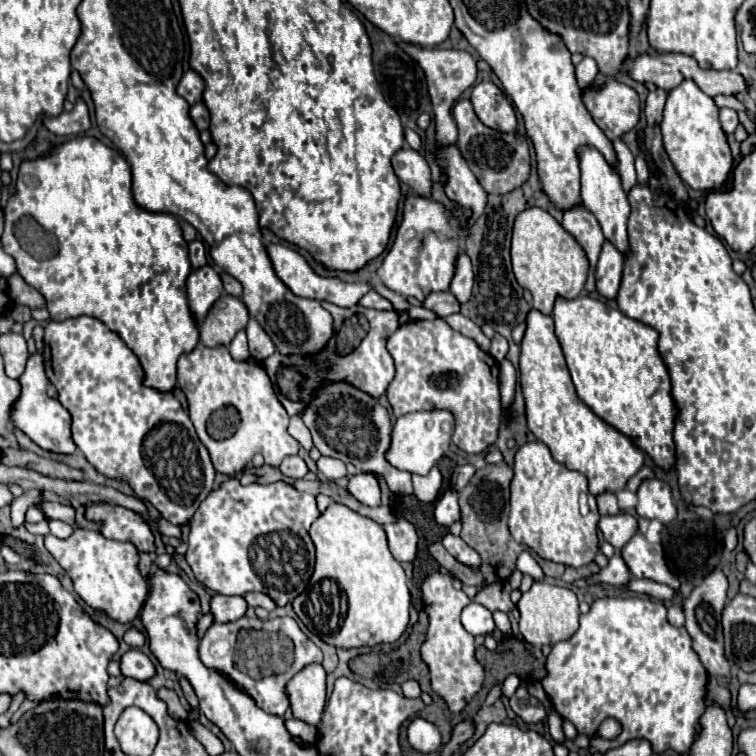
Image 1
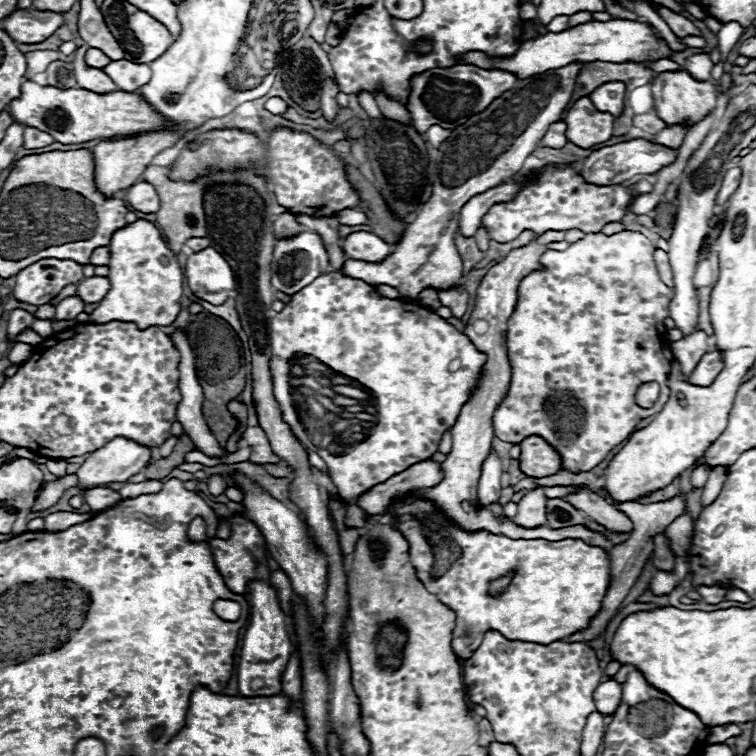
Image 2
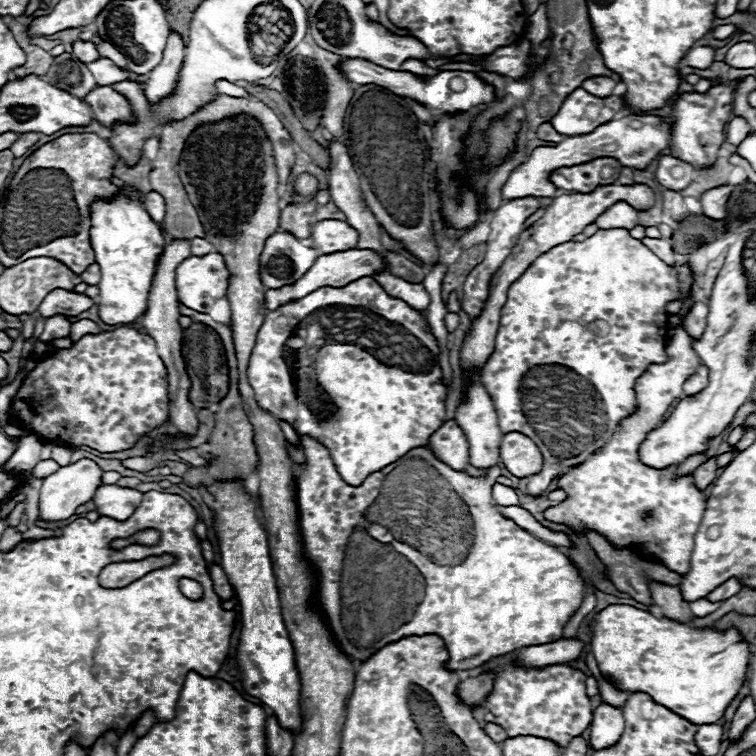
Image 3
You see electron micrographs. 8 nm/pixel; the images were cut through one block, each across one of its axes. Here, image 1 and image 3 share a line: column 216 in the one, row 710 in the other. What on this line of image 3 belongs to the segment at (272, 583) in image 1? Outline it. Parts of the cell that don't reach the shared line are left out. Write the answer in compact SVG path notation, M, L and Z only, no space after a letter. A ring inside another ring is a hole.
M494 658L482 664L482 670L496 670L494 688L484 700L488 712L494 714L494 724L502 726L510 738L514 736L538 736L552 740L560 748L566 748L568 742L582 734L592 724L592 704L586 694L586 674L568 666L552 664L544 668L522 668L522 666L496 666L510 658Z

